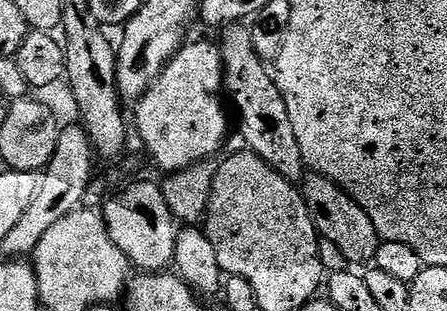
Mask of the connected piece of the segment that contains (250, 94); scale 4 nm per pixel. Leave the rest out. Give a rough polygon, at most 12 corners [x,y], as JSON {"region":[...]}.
{"region":[[244,26],[223,29],[224,90],[248,151],[282,178],[306,165],[290,110]]}

